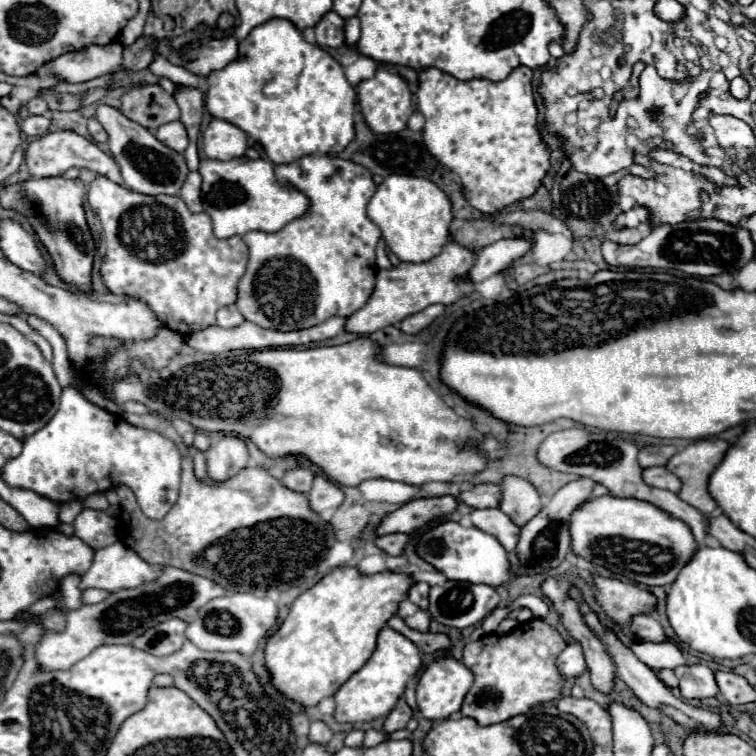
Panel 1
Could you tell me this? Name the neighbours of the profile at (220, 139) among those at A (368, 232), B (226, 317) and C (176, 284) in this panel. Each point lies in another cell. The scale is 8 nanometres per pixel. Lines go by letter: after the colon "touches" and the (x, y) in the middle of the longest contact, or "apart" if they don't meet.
A: apart
B: apart
C: apart

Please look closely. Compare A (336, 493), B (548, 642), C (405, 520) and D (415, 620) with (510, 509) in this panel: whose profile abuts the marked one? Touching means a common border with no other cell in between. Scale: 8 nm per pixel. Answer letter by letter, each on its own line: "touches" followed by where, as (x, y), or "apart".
A: apart
B: apart
C: apart
D: apart

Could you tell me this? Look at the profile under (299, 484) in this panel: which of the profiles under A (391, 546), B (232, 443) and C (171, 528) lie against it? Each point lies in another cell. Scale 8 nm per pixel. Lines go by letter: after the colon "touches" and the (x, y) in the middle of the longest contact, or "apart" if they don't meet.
A: apart
B: apart
C: touches (291, 489)

